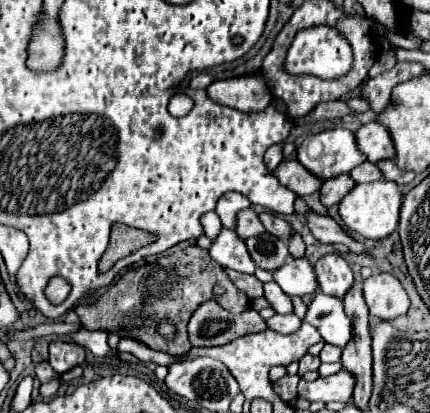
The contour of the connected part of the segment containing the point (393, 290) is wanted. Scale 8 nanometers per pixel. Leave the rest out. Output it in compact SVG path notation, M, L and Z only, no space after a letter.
M375 273L363 283L363 297L369 307L369 313L377 319L395 319L405 315L409 309L409 297L391 273Z

